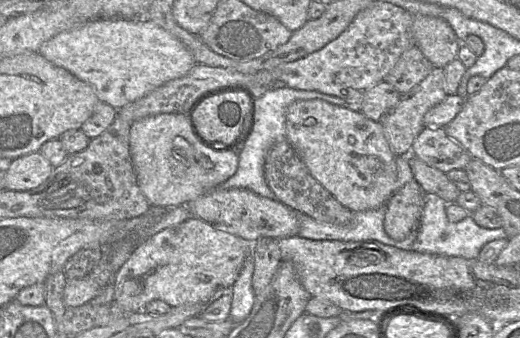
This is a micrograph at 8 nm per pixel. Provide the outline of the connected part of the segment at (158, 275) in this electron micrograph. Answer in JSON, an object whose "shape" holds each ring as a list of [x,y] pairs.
{"shape":[[[190,218],[165,228],[138,246],[116,274],[114,301],[125,311],[140,312],[152,300],[161,300],[173,306],[212,300],[222,289],[230,289],[246,257],[252,255],[254,242],[247,241],[199,219]]]}

